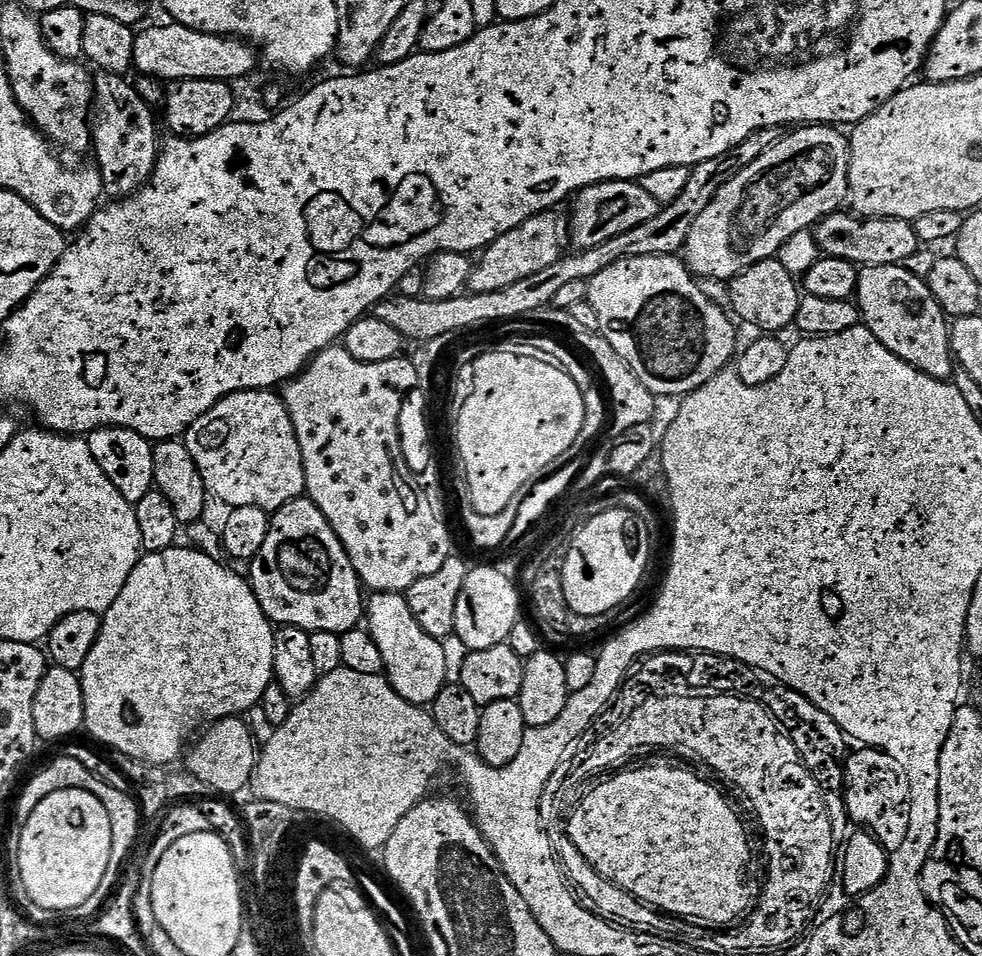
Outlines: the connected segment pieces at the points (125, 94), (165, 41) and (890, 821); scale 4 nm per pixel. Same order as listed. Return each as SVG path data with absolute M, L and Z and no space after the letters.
M102 72L94 80L94 98L98 115L98 127L94 132L94 153L98 156L97 165L103 178L104 193L114 200L121 200L140 191L151 179L159 161L158 128L153 107L143 100L137 85L121 73Z
M175 22L167 23L160 24L157 28L145 27L143 29L145 32L141 31L137 35L134 44L134 68L141 77L151 77L159 82L181 80L237 82L236 80L250 75L255 70L256 60L258 64L257 49L235 36L215 36Z
M862 746L855 750L842 768L846 810L857 827L875 836L887 853L894 853L902 846L910 826L910 782L905 767L876 748Z

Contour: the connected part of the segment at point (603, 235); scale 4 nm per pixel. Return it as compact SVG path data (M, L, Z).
M607 180L582 188L575 193L571 204L570 244L576 250L600 246L602 242L608 242L618 234L634 230L634 226L650 222L650 218L654 218L658 211L656 200L650 198L650 194L646 194L646 190L642 190L642 186L634 180Z

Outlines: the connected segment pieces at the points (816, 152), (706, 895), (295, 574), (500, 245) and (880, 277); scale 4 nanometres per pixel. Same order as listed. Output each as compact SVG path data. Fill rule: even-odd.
M800 126L792 132L785 135L778 143L769 148L761 154L757 160L750 162L750 166L746 166L735 176L730 178L730 182L726 182L726 186L722 186L722 190L718 190L718 194L706 206L706 210L702 210L702 214L698 214L698 222L694 222L694 226L688 232L688 238L684 241L682 249L683 259L688 265L688 271L693 276L704 280L724 280L723 282L730 282L738 274L745 272L750 266L754 266L763 260L773 259L777 255L780 247L787 242L788 239L794 237L800 231L811 229L818 224L824 217L829 216L831 212L837 211L841 207L840 203L845 203L848 200L848 141L849 137L844 136L839 127L836 126Z
M652 764L649 768L632 768L629 772L617 771L617 776L609 775L596 789L589 791L582 806L570 812L566 820L566 831L569 838L578 846L582 858L602 874L614 886L626 890L636 900L649 905L673 918L683 918L688 922L703 922L708 926L728 926L748 908L748 888L744 883L748 880L748 863L752 860L752 852L748 849L748 836L744 833L744 824L738 813L732 809L732 804L711 784L700 776L695 776L688 768L671 768L668 764Z
M307 498L291 500L286 506L271 513L270 534L262 550L250 562L252 576L250 583L258 598L258 606L276 626L298 626L307 632L326 630L327 632L349 632L361 623L366 612L366 596L362 585L338 534L326 522L322 510Z
M549 210L539 212L537 216L530 217L526 222L522 222L522 226L518 226L514 230L510 230L506 234L499 236L493 244L489 244L483 249L482 257L484 261L477 263L468 279L467 287L472 292L493 292L494 290L502 290L506 286L514 286L514 282L518 282L522 278L530 278L530 274L538 274L538 270L546 270L546 266L554 266L554 262L558 262L562 255L560 247L566 244L566 220L560 216L555 216L555 211Z
M897 264L865 265L857 273L855 299L863 325L891 353L931 377L939 380L951 377L954 357L948 318L935 301L925 279L912 275Z

